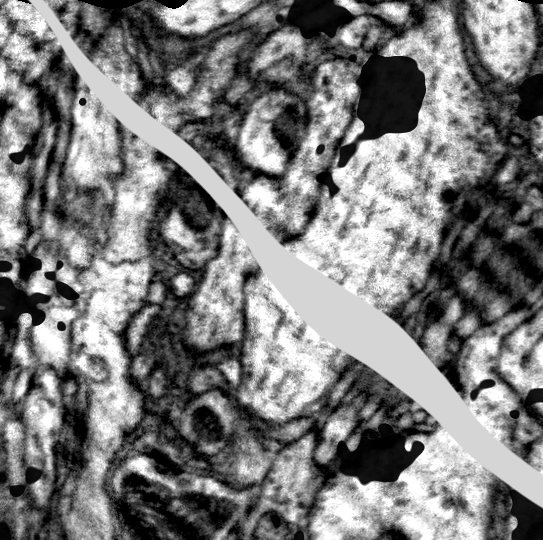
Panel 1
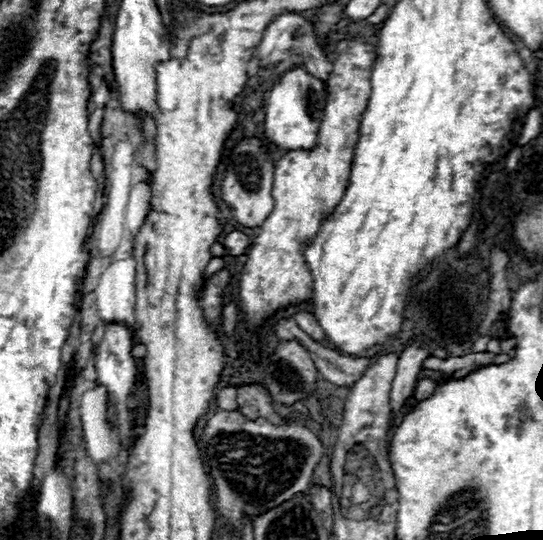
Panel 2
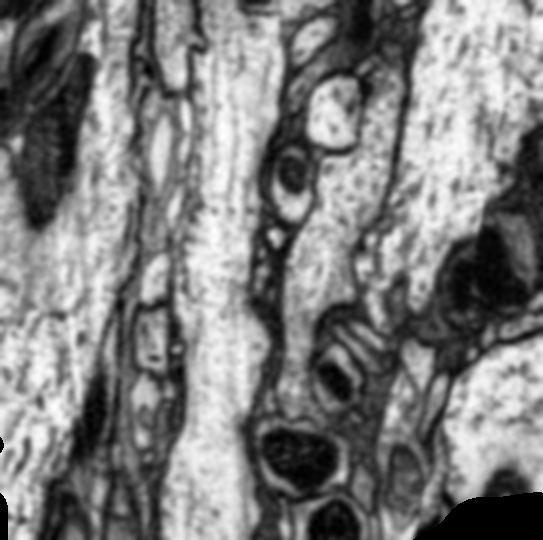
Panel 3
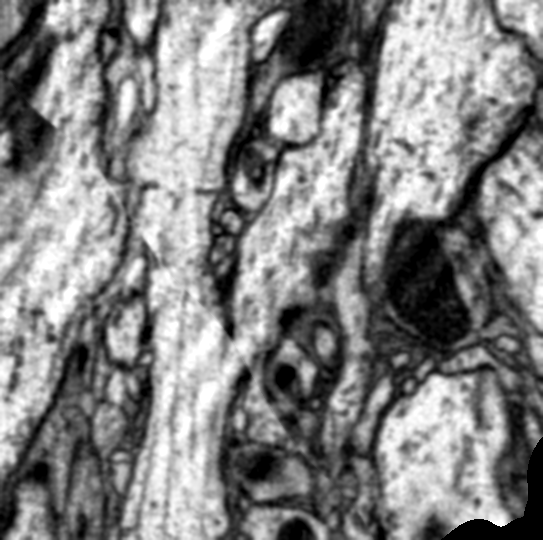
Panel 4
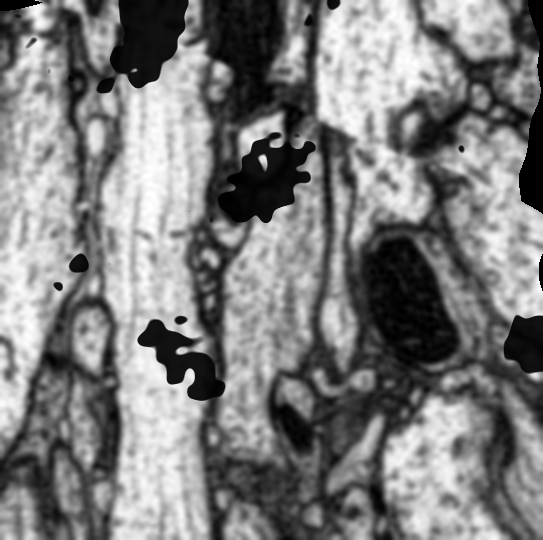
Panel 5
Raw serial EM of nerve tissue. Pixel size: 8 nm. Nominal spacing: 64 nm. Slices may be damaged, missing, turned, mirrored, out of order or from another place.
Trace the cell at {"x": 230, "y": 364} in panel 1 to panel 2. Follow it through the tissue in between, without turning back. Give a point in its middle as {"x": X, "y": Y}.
{"x": 305, "y": 320}

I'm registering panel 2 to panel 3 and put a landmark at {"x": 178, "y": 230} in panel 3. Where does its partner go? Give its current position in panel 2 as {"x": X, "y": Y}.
{"x": 139, "y": 235}

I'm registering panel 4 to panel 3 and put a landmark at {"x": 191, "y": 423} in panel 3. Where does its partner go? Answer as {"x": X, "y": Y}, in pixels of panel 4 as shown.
{"x": 158, "y": 430}

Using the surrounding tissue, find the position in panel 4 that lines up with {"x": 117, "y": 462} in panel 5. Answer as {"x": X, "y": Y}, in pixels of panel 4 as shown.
{"x": 142, "y": 443}

